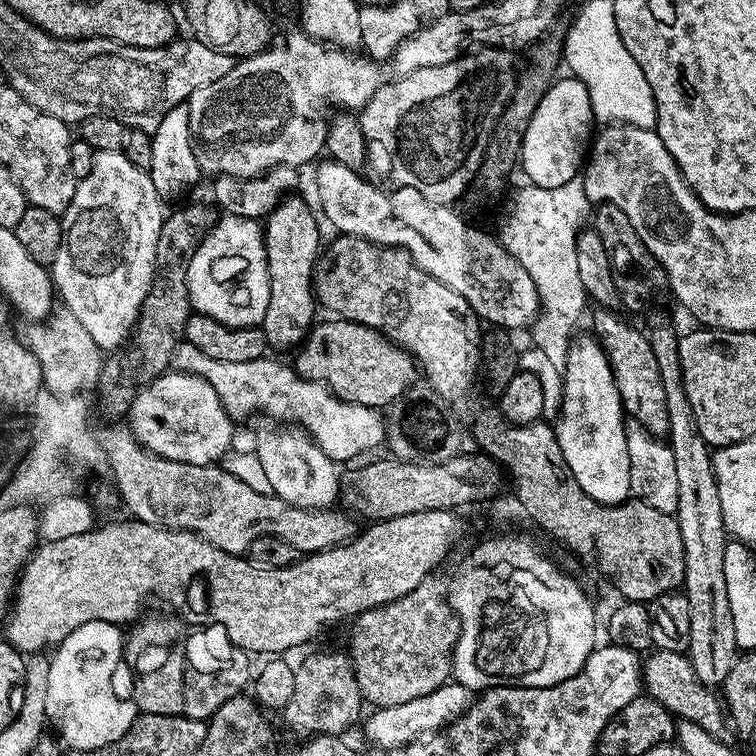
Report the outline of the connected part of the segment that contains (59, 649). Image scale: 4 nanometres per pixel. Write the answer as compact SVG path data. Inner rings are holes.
M104 621L88 622L78 626L73 632L67 633L55 645L56 653L51 653L48 662L48 685L46 686L46 714L48 724L56 727L55 735L69 749L98 750L111 744L116 744L130 730L137 718L136 704L130 698L124 700L116 696L116 688L112 685L112 675L116 672L116 663L122 660L122 632L114 624Z

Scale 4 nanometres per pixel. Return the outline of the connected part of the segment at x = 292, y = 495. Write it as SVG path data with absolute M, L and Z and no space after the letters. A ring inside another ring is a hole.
M272 417L257 419L254 454L269 479L271 493L292 506L305 509L331 509L340 492L337 463L314 442L292 444L292 434Z

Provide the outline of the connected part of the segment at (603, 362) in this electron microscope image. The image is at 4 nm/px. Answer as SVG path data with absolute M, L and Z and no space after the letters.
M577 335L573 339L562 365L563 399L559 403L559 415L554 424L554 439L564 455L564 467L571 472L581 490L600 504L615 506L625 503L632 491L626 413L604 347L595 335L587 335Z

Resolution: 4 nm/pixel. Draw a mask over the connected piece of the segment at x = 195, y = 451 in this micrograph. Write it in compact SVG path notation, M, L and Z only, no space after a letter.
M169 370L163 376L149 379L149 384L135 393L132 404L126 413L128 428L138 444L148 452L162 459L176 460L178 463L215 465L219 456L232 444L233 420L220 405L218 394L210 382L200 376L191 376L185 372Z

